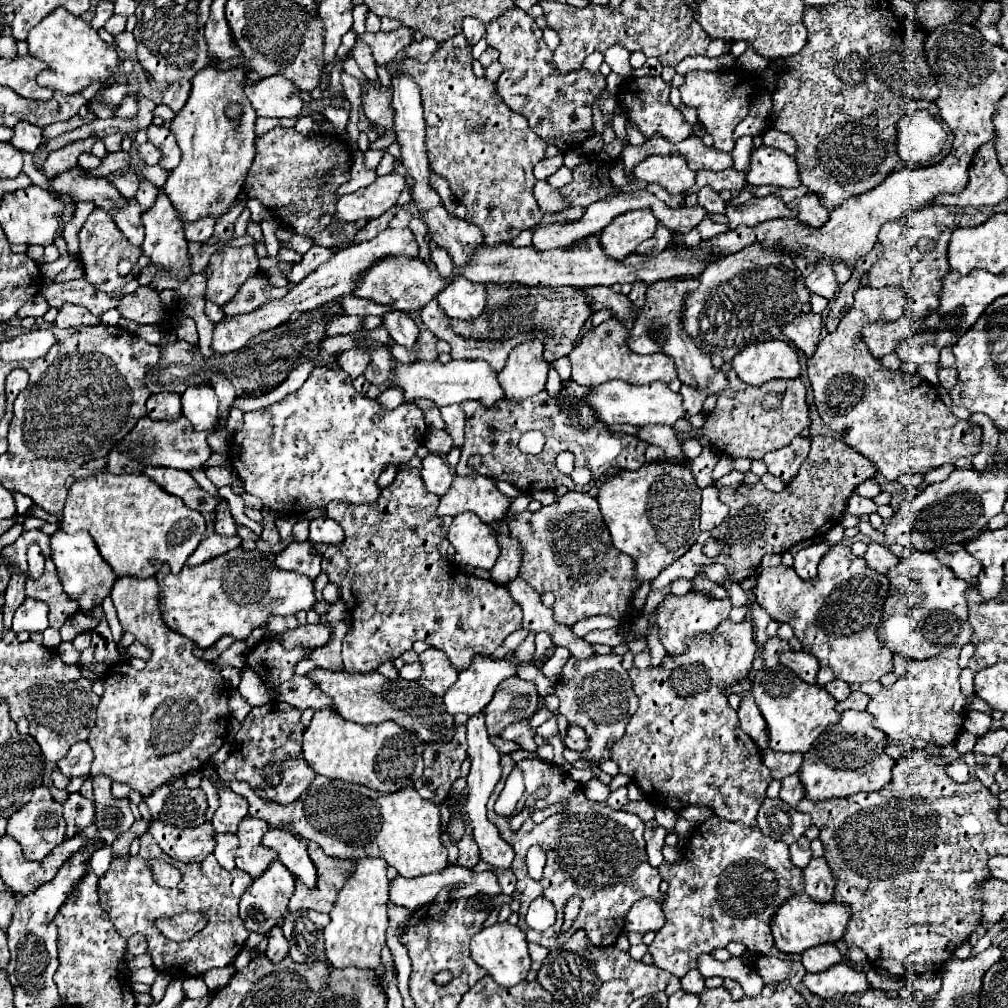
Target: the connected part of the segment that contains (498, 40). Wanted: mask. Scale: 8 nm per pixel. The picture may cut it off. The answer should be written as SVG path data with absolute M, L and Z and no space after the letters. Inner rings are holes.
M510 8L510 12L502 12L502 16L486 24L486 40L500 52L500 64L504 66L496 82L500 98L514 112L522 114L542 140L554 144L560 152L568 152L594 134L592 106L596 94L606 88L606 78L602 74L592 74L588 70L560 74L554 68L552 52L542 40L542 30L534 18L520 8Z

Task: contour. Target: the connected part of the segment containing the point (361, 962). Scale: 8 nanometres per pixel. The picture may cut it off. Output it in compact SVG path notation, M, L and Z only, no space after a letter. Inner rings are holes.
M362 858L356 860L354 872L346 878L346 884L336 896L334 908L330 910L330 924L324 928L324 944L326 944L326 960L334 968L358 966L372 968L378 972L382 980L380 966L380 950L384 946L384 932L388 928L386 918L386 902L388 902L388 864L382 858Z

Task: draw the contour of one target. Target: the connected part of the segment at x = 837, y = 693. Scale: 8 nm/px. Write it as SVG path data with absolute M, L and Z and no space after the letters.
M832 680L832 682L828 682L824 688L826 688L826 692L832 694L838 702L840 702L840 700L846 700L848 694L850 694L850 686L848 686L846 682L842 682L842 680Z

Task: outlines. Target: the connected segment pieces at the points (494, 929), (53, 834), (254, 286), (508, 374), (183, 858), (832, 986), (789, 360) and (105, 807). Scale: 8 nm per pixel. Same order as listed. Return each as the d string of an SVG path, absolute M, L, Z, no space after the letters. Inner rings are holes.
M496 922L490 928L482 928L476 936L470 940L470 956L472 960L482 966L498 984L510 988L526 978L530 972L530 956L526 948L524 932L518 926L512 926L508 922Z
M46 786L34 788L32 800L28 804L24 804L20 810L14 812L8 818L8 826L6 826L6 836L14 838L22 846L24 858L34 860L34 862L40 862L58 844L62 844L64 834L66 834L66 822L64 822L64 816L62 816L62 804L52 798L52 794Z
M256 274L242 284L238 294L228 304L224 304L222 310L226 316L248 314L260 308L262 304L266 304L266 300L274 300L282 296L286 296L286 288L274 288L268 284L268 278L264 274Z
M528 340L510 352L506 366L498 374L498 382L506 392L506 400L520 402L524 398L536 396L544 388L548 362L544 360L542 350L542 342Z
M152 820L146 832L152 834L170 858L180 862L202 862L214 850L214 828L210 822L194 828L174 828L160 820Z
M850 960L838 962L818 974L806 974L804 986L820 998L832 998L836 994L854 994L870 988L864 972L854 970Z
M782 340L750 344L730 362L738 378L750 386L760 386L774 378L798 378L800 364L796 350Z
M96 776L94 778L94 806L96 806L96 828L98 838L112 844L120 834L124 834L132 824L134 816L130 809L131 801L112 796L110 778Z

